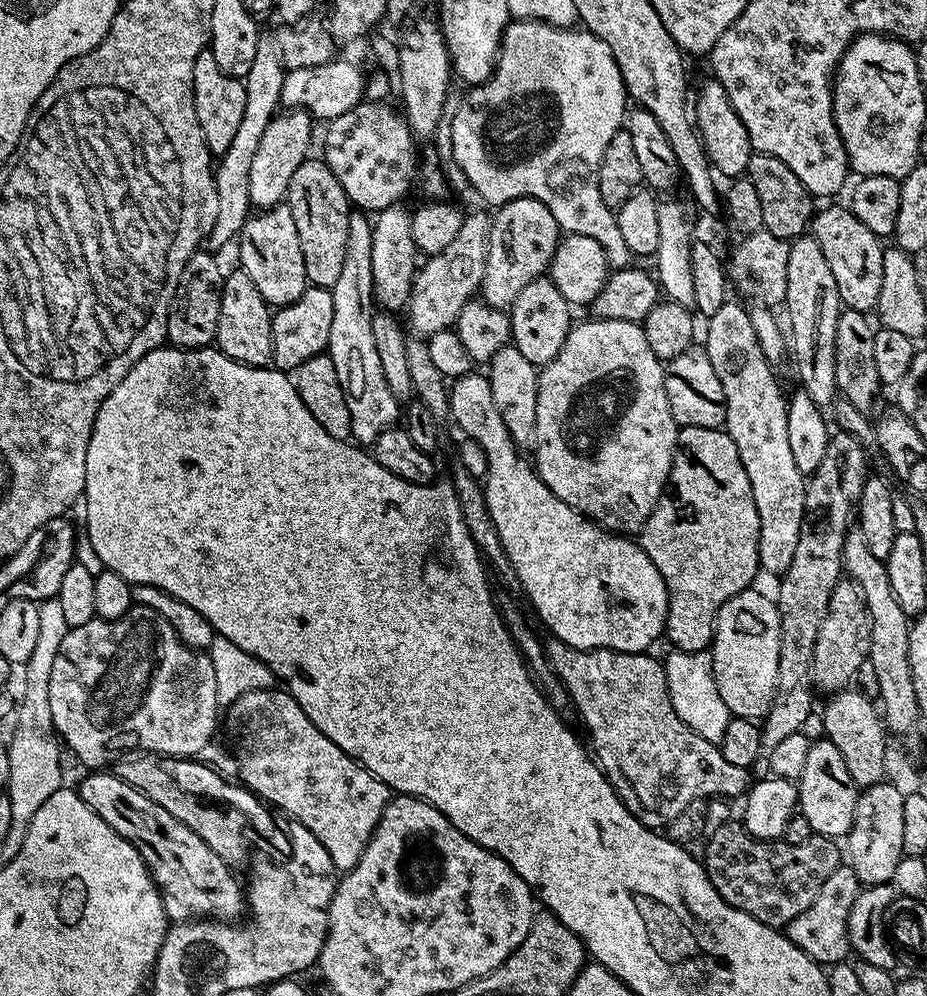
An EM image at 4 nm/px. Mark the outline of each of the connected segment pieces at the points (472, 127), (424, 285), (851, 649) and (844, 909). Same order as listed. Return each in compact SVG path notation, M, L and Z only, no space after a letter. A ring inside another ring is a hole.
M524 26L519 30L513 31L511 39L508 41L508 52L504 60L504 68L484 89L477 91L473 95L465 111L465 117L462 118L462 150L466 162L469 163L470 170L473 171L477 185L492 195L496 200L505 200L511 196L536 196L538 199L547 202L553 213L558 217L561 225L567 226L573 232L584 232L587 236L592 237L592 241L598 246L602 254L604 268L610 274L626 274L627 272L636 272L639 269L641 253L630 242L626 242L622 229L618 227L618 222L612 213L612 206L598 198L598 190L594 188L594 168L598 162L598 156L603 148L603 143L607 140L610 130L621 119L620 108L625 107L624 96L620 93L620 79L612 60L608 57L607 52L599 47L591 38L584 40L570 40L567 35L561 34L556 30L549 30L541 26Z
M483 215L465 219L458 230L458 238L454 238L446 250L431 253L421 263L406 317L407 331L418 344L422 343L419 345L435 344L442 334L455 329L460 324L460 318L462 320L473 307L471 304L476 300L478 274L482 274L484 265L484 221Z
M842 578L834 586L826 618L818 626L812 658L812 682L817 693L835 694L847 689L860 667L865 667L870 650L870 618L860 588L853 580Z
M852 867L836 868L834 874L830 874L830 878L822 882L822 890L818 890L814 902L810 902L810 906L806 906L806 910L802 910L798 918L789 922L786 935L790 938L790 942L794 942L794 946L798 946L798 950L805 952L815 964L831 966L845 963L850 956L848 946L850 906L854 904L854 898L859 894L861 887L862 883Z

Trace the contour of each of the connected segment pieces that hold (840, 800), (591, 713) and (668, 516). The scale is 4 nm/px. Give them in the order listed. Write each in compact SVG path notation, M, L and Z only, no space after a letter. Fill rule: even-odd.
M827 738L813 739L806 750L806 763L802 765L802 774L796 785L798 790L799 815L810 822L810 830L817 836L833 838L847 837L855 818L858 786L846 770L846 762L838 751L838 746Z
M555 638L549 639L549 641L544 644L544 655L548 658L552 672L563 682L564 688L568 691L571 707L573 709L576 707L576 712L580 715L585 730L588 731L589 741L587 740L587 743L590 745L591 755L600 765L600 769L604 771L608 781L614 786L614 790L622 798L622 802L630 810L630 814L634 814L634 818L638 818L638 822L642 822L653 830L664 830L667 829L670 822L674 822L674 818L678 818L678 814L682 814L682 809L685 806L690 806L690 802L708 800L709 798L733 798L732 796L740 798L747 793L754 780L753 773L747 768L726 762L726 758L722 758L722 750L719 744L702 738L702 734L694 734L694 730L690 730L690 726L686 726L686 722L682 722L682 718L678 718L678 714L670 702L666 670L659 659L655 660L654 657L648 656L649 654L644 652L615 652L612 648L575 648Z
M677 427L672 433L672 445L668 455L668 466L664 471L664 477L660 483L658 494L650 506L650 510L642 518L640 525L634 530L634 539L641 550L654 562L658 574L662 574L664 585L668 591L668 617L664 623L664 632L671 647L677 652L702 652L711 645L714 621L721 606L734 594L744 592L747 588L753 587L756 572L761 571L760 559L758 558L758 538L753 535L752 529L752 503L746 486L746 478L742 478L742 470L738 466L738 458L734 454L734 446L724 436L719 427L715 428L681 428Z

